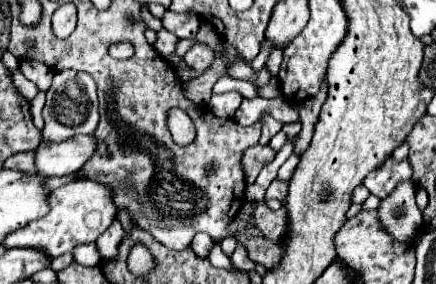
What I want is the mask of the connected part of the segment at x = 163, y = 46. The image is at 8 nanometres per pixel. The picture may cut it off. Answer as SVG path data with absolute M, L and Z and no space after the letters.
M162 29L162 31L158 31L158 41L156 41L154 47L156 47L156 51L158 51L160 55L170 55L170 53L174 53L176 43L178 43L178 37L172 35L170 31Z

